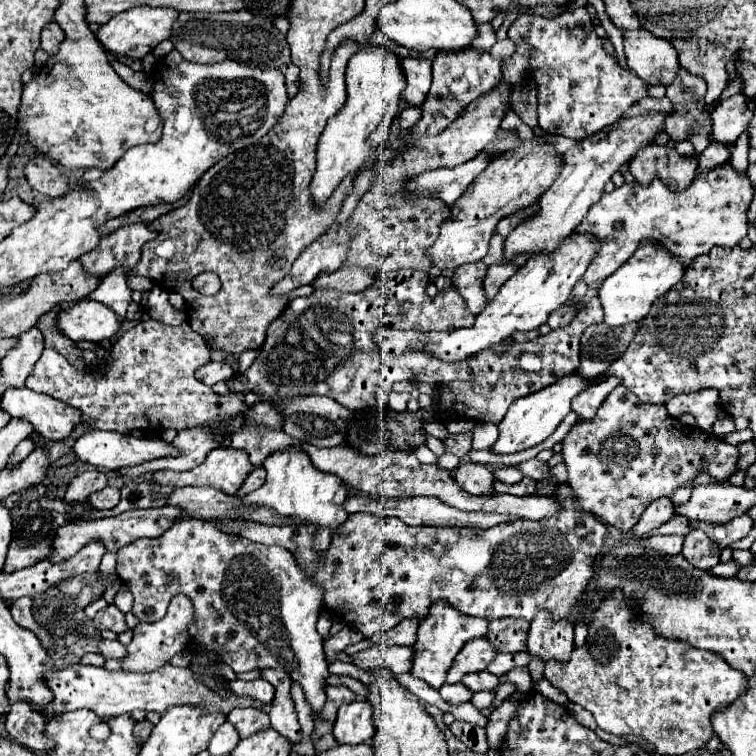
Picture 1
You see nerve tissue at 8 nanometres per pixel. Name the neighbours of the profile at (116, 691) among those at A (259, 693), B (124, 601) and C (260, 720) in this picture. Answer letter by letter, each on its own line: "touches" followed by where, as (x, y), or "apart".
A: touches (248, 697)
B: apart
C: touches (247, 707)

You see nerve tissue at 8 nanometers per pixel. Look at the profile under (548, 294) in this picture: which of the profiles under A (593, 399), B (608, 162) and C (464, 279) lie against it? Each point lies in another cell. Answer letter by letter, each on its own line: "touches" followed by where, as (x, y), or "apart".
A: apart
B: touches (555, 247)
C: touches (483, 309)

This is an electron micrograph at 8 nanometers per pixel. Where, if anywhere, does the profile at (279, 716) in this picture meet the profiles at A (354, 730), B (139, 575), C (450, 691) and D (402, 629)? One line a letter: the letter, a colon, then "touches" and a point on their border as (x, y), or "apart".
A: apart
B: touches (278, 669)
C: apart
D: apart

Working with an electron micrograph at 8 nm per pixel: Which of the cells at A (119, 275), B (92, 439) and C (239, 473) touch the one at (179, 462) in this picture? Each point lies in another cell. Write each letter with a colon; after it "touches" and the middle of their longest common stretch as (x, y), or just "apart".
A: apart
B: touches (154, 459)
C: touches (187, 469)

